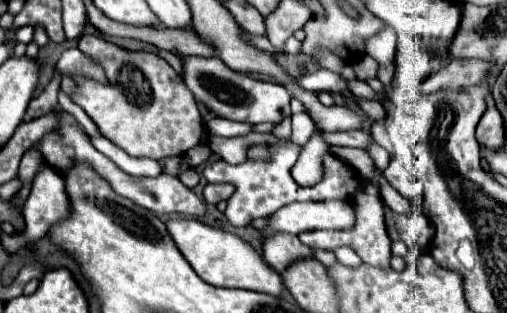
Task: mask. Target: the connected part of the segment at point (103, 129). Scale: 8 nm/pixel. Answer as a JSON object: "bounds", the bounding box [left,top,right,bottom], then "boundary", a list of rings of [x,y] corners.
{"bounds":[71,36,203,160],"boundary":[[[83,36],[79,40],[79,50],[87,54],[89,58],[95,58],[101,64],[101,68],[105,70],[107,82],[109,82],[109,84],[103,84],[103,82],[83,78],[83,76],[71,76],[75,82],[71,102],[79,104],[89,114],[89,118],[97,124],[101,136],[111,140],[115,146],[125,150],[129,156],[135,156],[135,158],[145,156],[153,160],[163,160],[169,156],[185,156],[187,150],[199,144],[203,136],[203,118],[197,108],[197,102],[193,94],[189,92],[189,88],[185,86],[185,82],[177,76],[177,72],[163,58],[149,54],[149,52],[127,52],[97,36]]]}

